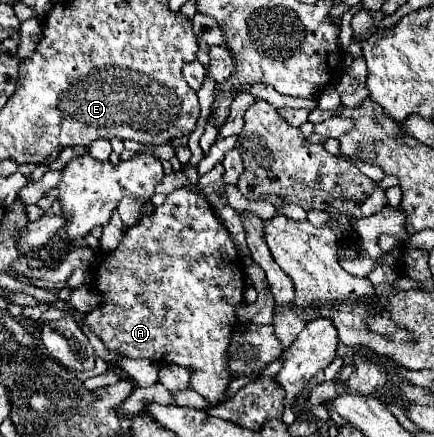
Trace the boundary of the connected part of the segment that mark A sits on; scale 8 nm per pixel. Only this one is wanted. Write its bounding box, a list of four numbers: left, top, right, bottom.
[86,189,244,405]

